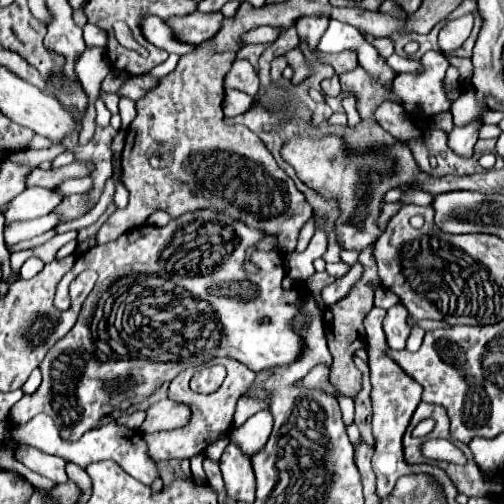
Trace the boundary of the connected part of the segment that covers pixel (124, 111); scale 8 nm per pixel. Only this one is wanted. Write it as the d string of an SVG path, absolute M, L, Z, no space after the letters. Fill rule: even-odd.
M120 97L120 117L122 117L122 125L120 125L120 131L124 131L128 125L130 125L130 121L134 119L134 115L136 115L136 109L134 109L134 101L132 99L128 99L128 97Z

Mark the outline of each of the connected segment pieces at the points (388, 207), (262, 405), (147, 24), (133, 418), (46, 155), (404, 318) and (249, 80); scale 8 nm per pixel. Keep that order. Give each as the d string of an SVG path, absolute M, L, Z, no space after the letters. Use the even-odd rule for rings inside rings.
M394 201L394 203L386 203L384 207L382 207L382 213L380 213L380 219L376 219L376 223L380 223L380 229L382 231L386 231L386 225L388 225L388 219L398 211L402 207L402 203L400 201Z
M265 396L260 399L254 399L251 397L241 397L238 400L236 411L234 415L234 427L239 427L248 418L257 413L260 410L268 409L271 403L270 396Z
M148 15L148 19L140 19L140 29L144 31L144 37L156 45L166 49L168 53L176 53L176 55L186 55L194 49L194 45L186 45L180 43L172 37L172 31L164 25L164 21L156 15Z
M136 411L136 413L124 413L122 417L118 417L118 423L120 425L126 425L130 429L140 429L142 421L144 421L146 413L144 411Z
M55 143L50 148L40 150L28 150L25 152L19 152L11 156L11 160L18 164L29 164L32 166L38 166L44 161L52 161L55 157L64 151L64 145Z
M396 303L394 307L388 309L388 315L384 319L384 333L390 349L404 349L406 339L410 335L410 325L408 311L402 303Z
M236 59L232 63L232 69L228 71L226 75L226 81L224 81L226 87L232 87L232 89L238 89L238 91L244 91L246 95L252 97L252 91L258 91L258 75L256 71L252 69L252 65L244 59Z

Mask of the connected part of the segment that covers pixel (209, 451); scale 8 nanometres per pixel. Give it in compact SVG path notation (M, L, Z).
M224 435L224 437L220 437L216 443L212 443L210 447L206 447L206 451L204 451L204 457L208 457L208 459L212 459L212 461L218 461L220 459L220 455L224 453L224 447L230 443L230 439L228 439L228 435Z

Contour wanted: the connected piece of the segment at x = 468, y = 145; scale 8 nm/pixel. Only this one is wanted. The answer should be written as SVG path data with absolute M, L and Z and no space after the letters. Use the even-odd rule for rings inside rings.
M476 119L462 127L454 127L448 135L448 147L462 157L470 157L474 153L474 143L478 141L478 131L482 125L484 123L480 119Z

